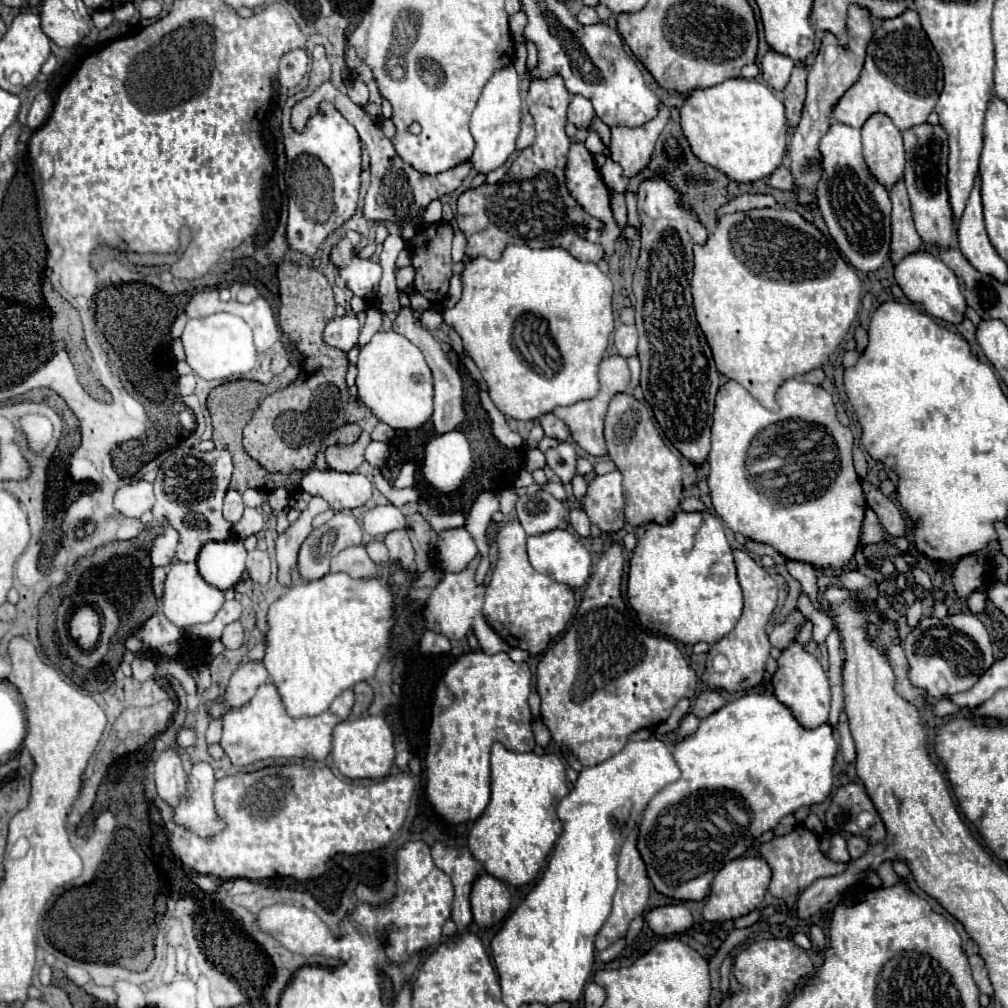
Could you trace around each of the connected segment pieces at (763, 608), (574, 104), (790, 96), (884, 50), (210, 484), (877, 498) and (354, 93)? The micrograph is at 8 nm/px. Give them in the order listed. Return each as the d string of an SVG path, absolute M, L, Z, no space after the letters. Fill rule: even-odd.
M733 550L733 556L735 556L735 566L737 566L737 580L739 580L739 586L743 590L743 600L745 600L743 614L741 614L737 626L727 636L723 636L719 642L715 642L711 646L711 650L707 654L707 670L703 674L703 682L707 682L709 686L715 686L715 688L723 688L727 692L753 688L763 682L765 662L767 662L769 650L771 650L769 638L765 634L765 626L777 604L777 584L767 574L767 570L761 564L757 564L745 550ZM717 654L725 656L729 662L729 668L721 674L715 672L713 664L711 664Z
M571 96L571 102L569 102L569 110L567 110L567 120L573 122L577 128L581 126L589 126L591 124L591 118L595 116L595 110L591 106L591 102L583 96Z
M797 62L791 74L791 80L783 90L783 104L791 126L797 126L801 120L801 110L805 102L805 84L807 84L807 66Z
M905 10L895 18L877 22L873 38L867 46L867 58L859 80L833 106L831 118L853 128L861 128L871 114L883 112L889 114L899 130L907 130L927 122L927 116L933 112L941 90L943 68L937 52L921 28L919 14L915 10Z
M173 448L165 454L165 462L159 468L155 480L155 506L153 516L169 524L179 532L177 558L183 562L195 562L203 544L211 540L229 540L235 533L239 538L256 535L264 527L262 513L255 508L244 510L240 522L233 524L223 518L223 498L231 482L233 462L227 450L201 452L199 448Z
M863 480L863 492L865 492L867 504L877 512L877 516L881 518L881 524L885 526L885 530L891 536L905 536L907 524L905 524L899 508L887 496L883 496L883 492L879 488L871 486L867 480Z
M353 82L353 84L347 88L347 96L349 96L355 104L365 106L367 100L369 100L369 90L367 90L367 86L365 86L363 82Z

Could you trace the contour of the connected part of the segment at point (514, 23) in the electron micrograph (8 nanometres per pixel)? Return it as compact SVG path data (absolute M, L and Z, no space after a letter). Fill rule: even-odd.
M523 10L517 12L517 14L509 20L509 26L511 26L511 30L513 30L513 38L523 38L523 28L525 28L525 24L527 24L527 16L525 16Z

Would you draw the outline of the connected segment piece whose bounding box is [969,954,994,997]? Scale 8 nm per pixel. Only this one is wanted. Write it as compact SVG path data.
M975 954L969 957L969 964L972 970L973 978L978 985L980 992L992 997L994 990L988 978L988 971L984 960L979 954Z

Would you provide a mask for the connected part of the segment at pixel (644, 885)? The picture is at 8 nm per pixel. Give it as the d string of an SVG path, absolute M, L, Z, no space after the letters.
M635 826L631 830L631 834L627 836L627 842L621 846L621 854L619 854L619 864L617 864L617 878L619 878L619 886L617 886L617 894L613 898L613 910L607 918L607 922L603 924L603 928L599 930L597 938L595 938L595 946L597 950L605 950L607 946L611 946L615 940L619 940L621 936L627 934L629 922L645 912L647 900L649 900L649 892L651 892L651 880L647 878L647 868L643 866L643 858L639 858L639 850L637 850L637 836L639 836L639 826Z

